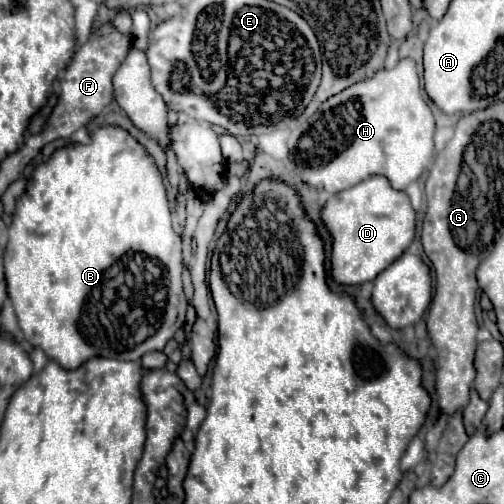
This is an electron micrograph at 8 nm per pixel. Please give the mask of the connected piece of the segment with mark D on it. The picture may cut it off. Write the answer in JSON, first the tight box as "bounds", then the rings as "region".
{"bounds":[322,176,414,286],"region":[[[372,176],[332,196],[322,210],[322,222],[332,236],[330,274],[342,286],[372,282],[414,240],[414,210],[410,200],[404,192],[392,190],[384,176]]]}

